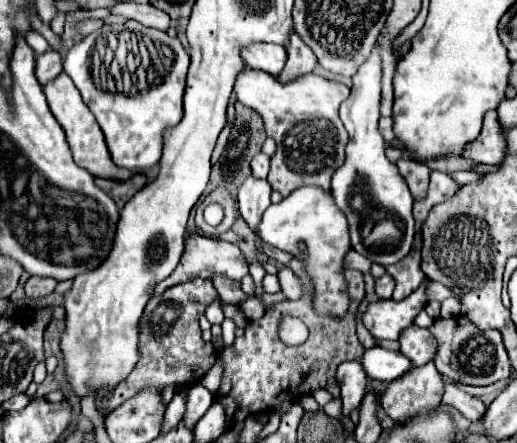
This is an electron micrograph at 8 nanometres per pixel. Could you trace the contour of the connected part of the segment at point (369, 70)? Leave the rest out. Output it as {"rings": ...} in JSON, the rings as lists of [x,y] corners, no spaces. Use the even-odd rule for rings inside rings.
{"rings":[[[373,48],[373,54],[359,68],[353,78],[353,88],[349,98],[341,104],[341,120],[349,132],[347,144],[347,160],[333,174],[331,192],[337,206],[349,220],[353,250],[363,254],[375,264],[389,266],[405,258],[413,244],[413,198],[403,182],[395,164],[391,164],[385,156],[385,142],[379,134],[379,100],[381,100],[381,66],[379,66],[379,50]],[[383,218],[393,220],[399,234],[367,234],[373,230]]]}

